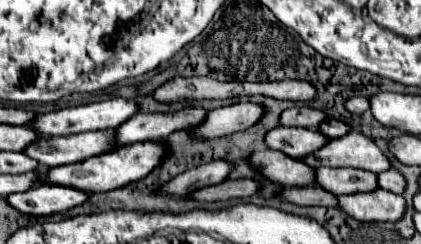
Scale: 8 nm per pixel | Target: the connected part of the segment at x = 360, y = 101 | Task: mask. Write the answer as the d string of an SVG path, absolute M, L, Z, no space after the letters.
M350 98L348 102L346 102L346 110L348 112L352 112L352 114L362 114L362 112L366 112L370 108L370 102L368 102L368 98Z

